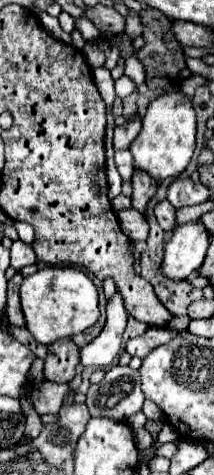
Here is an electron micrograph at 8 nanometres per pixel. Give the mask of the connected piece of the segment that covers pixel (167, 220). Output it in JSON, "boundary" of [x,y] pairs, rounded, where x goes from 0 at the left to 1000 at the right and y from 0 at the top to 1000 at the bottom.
{"boundary":[[[766,419],[748,427],[729,427],[720,436],[720,453],[738,461],[738,474],[766,482],[766,486],[804,486],[822,474],[813,474],[813,436]]]}

